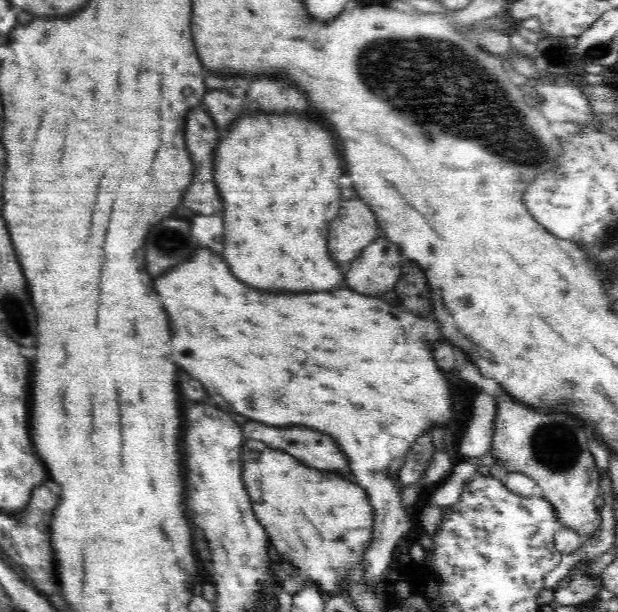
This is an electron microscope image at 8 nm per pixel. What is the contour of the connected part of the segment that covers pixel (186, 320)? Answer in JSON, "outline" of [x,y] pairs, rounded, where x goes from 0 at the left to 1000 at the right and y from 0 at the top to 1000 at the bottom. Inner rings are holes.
{"outline":[[[335,407],[322,410],[322,417],[316,423],[309,423],[299,433],[293,433],[293,443],[286,440],[283,449],[277,449],[270,456],[248,459],[248,475],[254,479],[254,502],[262,505],[264,498],[264,505],[273,508],[273,528],[267,528],[267,544],[273,541],[270,547],[277,554],[283,554],[283,560],[290,557],[286,567],[283,567],[286,580],[280,583],[280,590],[309,614],[316,616],[316,619],[328,619],[332,623],[332,636],[335,636],[335,642],[341,649],[354,645],[354,652],[351,652],[351,665],[354,668],[380,672],[380,675],[396,678],[396,681],[403,681],[409,688],[422,688],[422,691],[432,691],[432,694],[442,694],[442,698],[500,698],[500,701],[513,701],[513,704],[523,704],[532,714],[539,714],[545,730],[552,730],[552,737],[558,737],[558,747],[565,750],[566,768],[571,770],[573,786],[592,799],[595,815],[605,835],[604,881],[600,881],[587,913],[584,913],[584,922],[587,922],[587,948],[594,954],[604,954],[604,958],[617,956],[618,936],[633,920],[642,887],[659,879],[659,871],[662,871],[662,864],[668,859],[657,838],[657,828],[652,827],[652,819],[649,817],[649,806],[655,799],[655,794],[646,784],[649,760],[655,757],[655,745],[652,743],[662,737],[662,727],[672,724],[684,708],[691,708],[694,701],[717,698],[736,678],[736,668],[730,665],[733,652],[730,652],[727,619],[723,619],[723,613],[717,609],[717,603],[704,593],[704,587],[697,580],[697,564],[704,557],[718,556],[709,526],[701,518],[697,521],[684,521],[684,518],[675,518],[665,508],[649,508],[646,502],[650,502],[650,498],[646,495],[629,498],[629,495],[623,495],[613,485],[581,482],[581,479],[565,475],[565,472],[545,472],[539,479],[506,479],[506,482],[422,479],[416,472],[406,472],[406,469],[393,466],[383,453],[377,456],[374,446],[367,443],[364,430],[354,426]]]}

